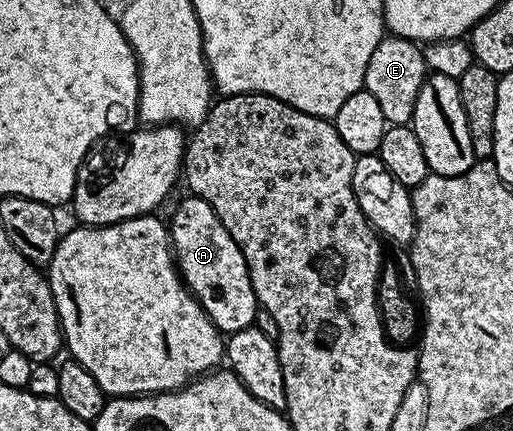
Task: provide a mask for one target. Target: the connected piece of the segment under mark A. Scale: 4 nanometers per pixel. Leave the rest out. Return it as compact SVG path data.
M185 196L174 208L173 219L168 219L167 229L181 281L222 335L228 336L254 325L259 303L251 284L247 260L243 260L239 244L235 244L227 228L223 228L211 204L196 196Z

